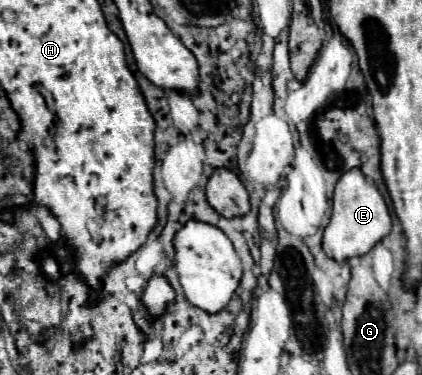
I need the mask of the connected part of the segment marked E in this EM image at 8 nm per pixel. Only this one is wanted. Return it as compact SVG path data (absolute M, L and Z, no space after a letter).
M352 168L350 172L346 172L338 180L334 190L334 210L322 240L324 252L338 262L348 260L352 256L364 256L374 248L374 244L378 244L384 236L390 234L390 228L392 228L392 222L390 222L388 206L382 194L378 192L378 188L374 186L374 182L368 180L360 172L360 168Z

